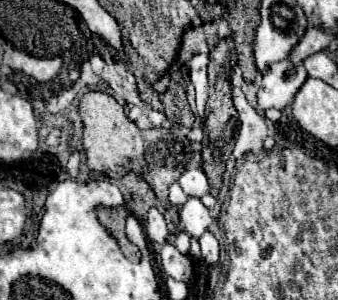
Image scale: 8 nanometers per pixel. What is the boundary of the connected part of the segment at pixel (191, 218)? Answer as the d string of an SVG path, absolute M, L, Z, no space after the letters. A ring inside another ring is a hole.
M190 197L182 207L180 207L180 227L190 235L190 237L200 237L208 225L212 223L210 211L202 205L198 197Z

